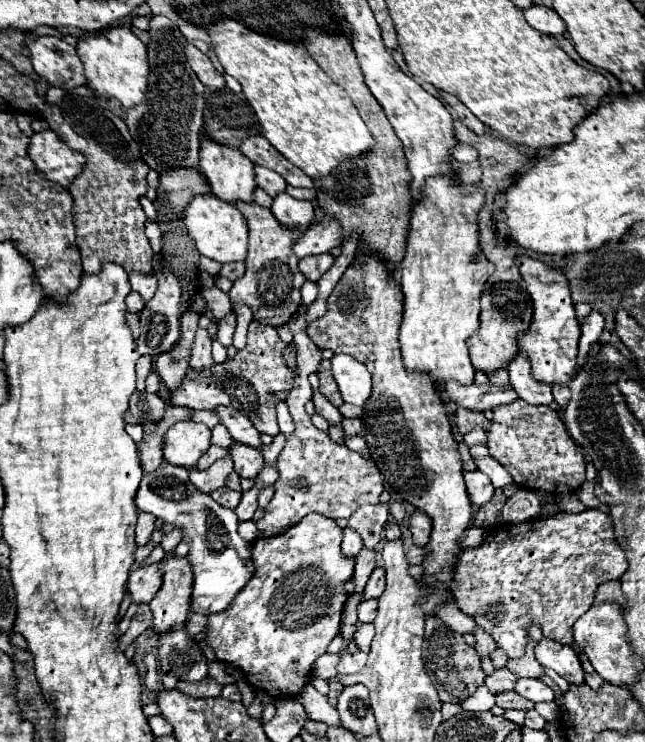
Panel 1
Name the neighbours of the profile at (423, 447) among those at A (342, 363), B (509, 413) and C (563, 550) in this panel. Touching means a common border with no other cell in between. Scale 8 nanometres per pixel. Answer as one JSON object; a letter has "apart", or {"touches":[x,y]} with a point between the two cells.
{"A":{"touches":[362,365]},"B":"apart","C":{"touches":[454,572]}}

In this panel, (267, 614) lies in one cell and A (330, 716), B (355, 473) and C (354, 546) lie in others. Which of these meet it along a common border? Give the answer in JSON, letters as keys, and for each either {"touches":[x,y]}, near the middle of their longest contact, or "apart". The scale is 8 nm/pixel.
{"A":{"touches":[301,689]},"B":{"touches":[297,523]},"C":{"touches":[341,549]}}

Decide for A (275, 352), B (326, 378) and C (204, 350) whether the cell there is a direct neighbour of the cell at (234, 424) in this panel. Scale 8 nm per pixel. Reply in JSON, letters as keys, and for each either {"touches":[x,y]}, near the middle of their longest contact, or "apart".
{"A":{"touches":[243,414]},"B":"apart","C":"apart"}

